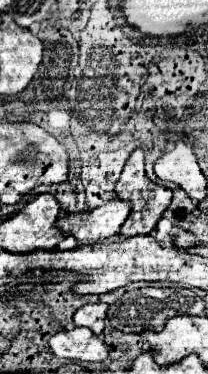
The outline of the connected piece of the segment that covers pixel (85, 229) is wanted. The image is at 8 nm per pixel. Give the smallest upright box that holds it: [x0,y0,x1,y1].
[56,198,130,246]

